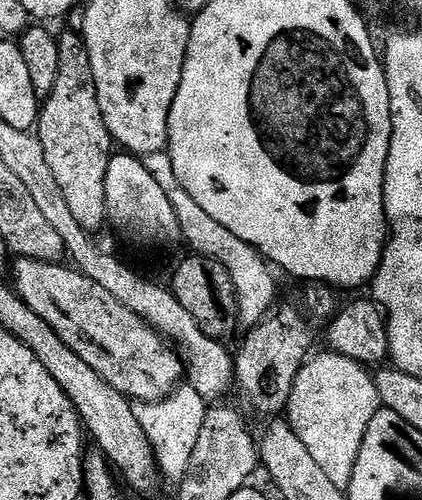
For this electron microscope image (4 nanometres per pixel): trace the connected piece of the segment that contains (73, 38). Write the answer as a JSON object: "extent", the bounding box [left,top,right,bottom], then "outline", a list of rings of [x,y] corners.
{"extent":[38,31,114,234],"outline":[[[79,31],[60,32],[58,36],[58,78],[54,90],[43,101],[38,121],[38,139],[46,153],[46,162],[66,198],[70,214],[89,234],[96,234],[108,219],[106,206],[106,172],[109,157],[114,152],[114,141],[102,118],[102,106],[98,106],[98,90],[94,86],[94,66],[90,66],[90,54]]]}

